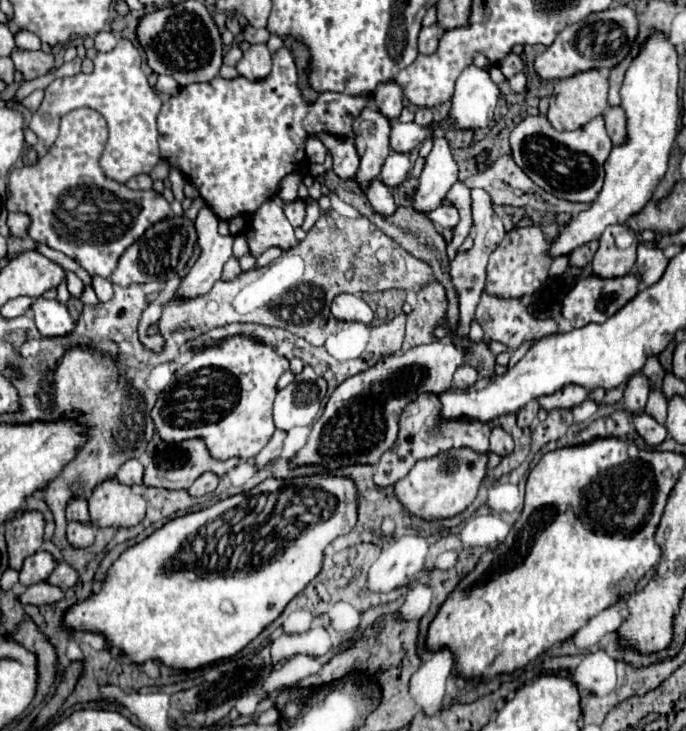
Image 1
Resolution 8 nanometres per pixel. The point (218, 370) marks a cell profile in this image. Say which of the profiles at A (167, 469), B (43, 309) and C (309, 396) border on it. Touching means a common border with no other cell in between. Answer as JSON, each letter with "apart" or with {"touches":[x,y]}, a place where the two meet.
{"A":{"touches":[206,447]},"B":"apart","C":{"touches":[272,414]}}

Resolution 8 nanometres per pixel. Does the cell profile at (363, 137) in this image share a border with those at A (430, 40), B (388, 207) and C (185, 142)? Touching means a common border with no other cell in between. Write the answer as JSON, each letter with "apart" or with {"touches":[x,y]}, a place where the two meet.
{"A":"apart","B":{"touches":[371,183]},"C":{"touches":[356,117]}}

